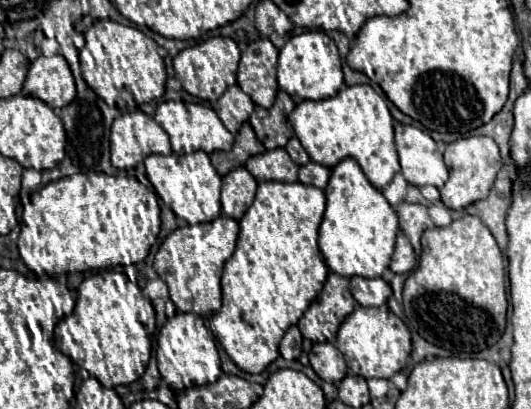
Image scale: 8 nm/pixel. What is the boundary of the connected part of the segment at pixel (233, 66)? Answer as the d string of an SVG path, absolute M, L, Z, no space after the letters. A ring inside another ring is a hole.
M210 37L200 45L180 51L174 57L174 69L176 69L176 75L180 75L182 87L190 95L208 103L216 103L222 97L224 89L236 83L238 63L240 63L240 49L230 37Z

